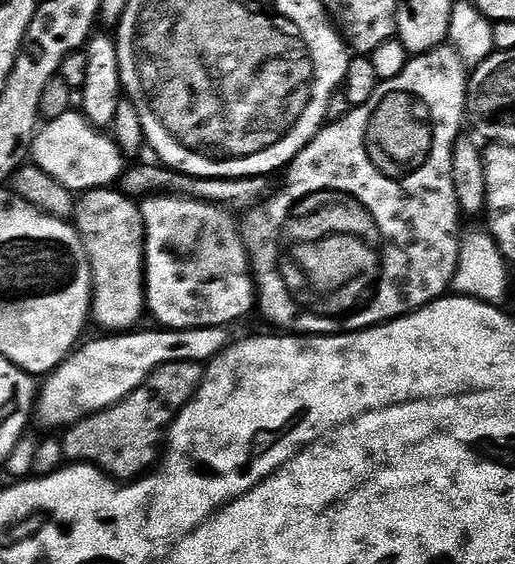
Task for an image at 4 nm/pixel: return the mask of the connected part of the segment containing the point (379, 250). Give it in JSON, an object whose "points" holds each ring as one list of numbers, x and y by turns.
{"points":[[451,45,436,47,424,55,411,56,401,75,392,80,380,81,373,96,365,104,345,110,341,119,333,118,325,122,312,138,312,143,306,145,306,149,302,149,302,153,298,153,298,157,294,157,294,161,288,164,283,176,284,188,281,191,279,188,243,216,242,234,244,244,248,247,248,261,252,264,252,277,256,280,258,311,276,326,273,328,302,335,342,335,349,331,365,331,367,327,378,327,391,319,401,319,419,307,433,303,451,288,462,240,462,212,454,193,452,154,456,140,461,138,463,131,460,130,464,127,464,119,466,120,469,78,469,68]]}

